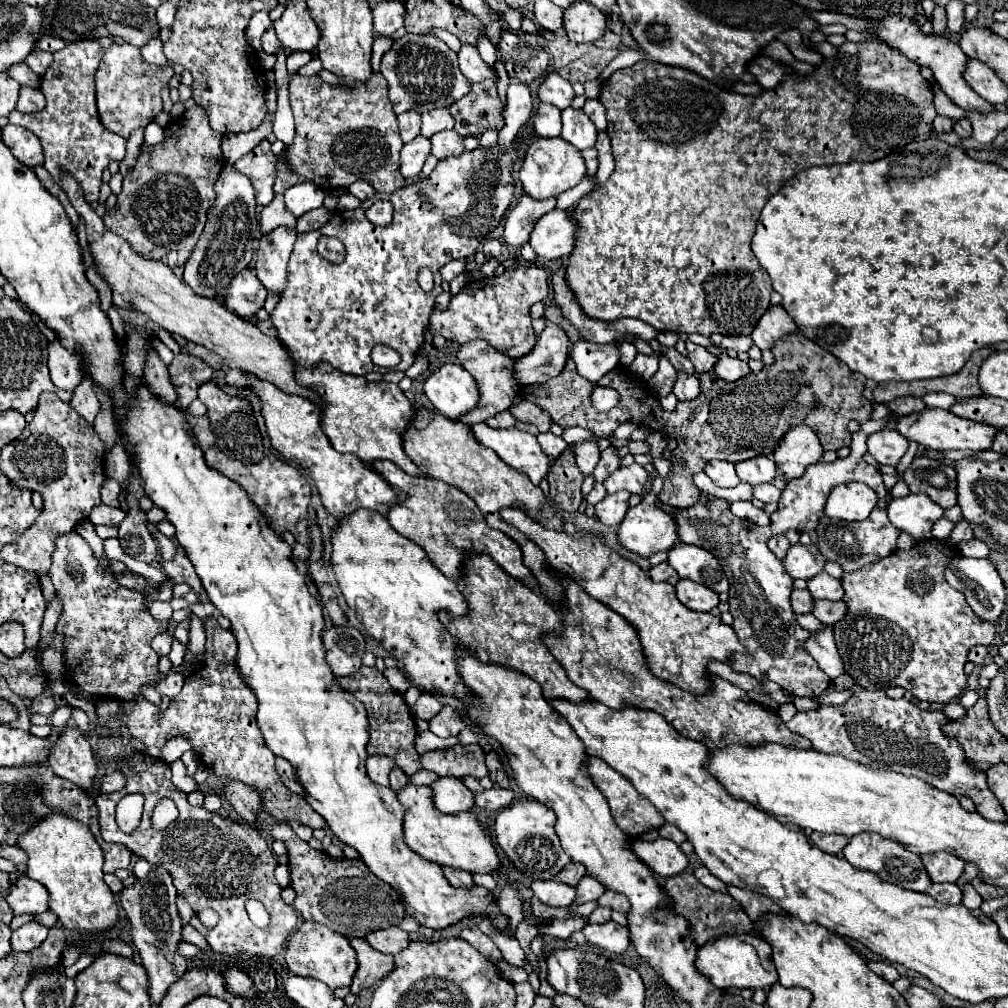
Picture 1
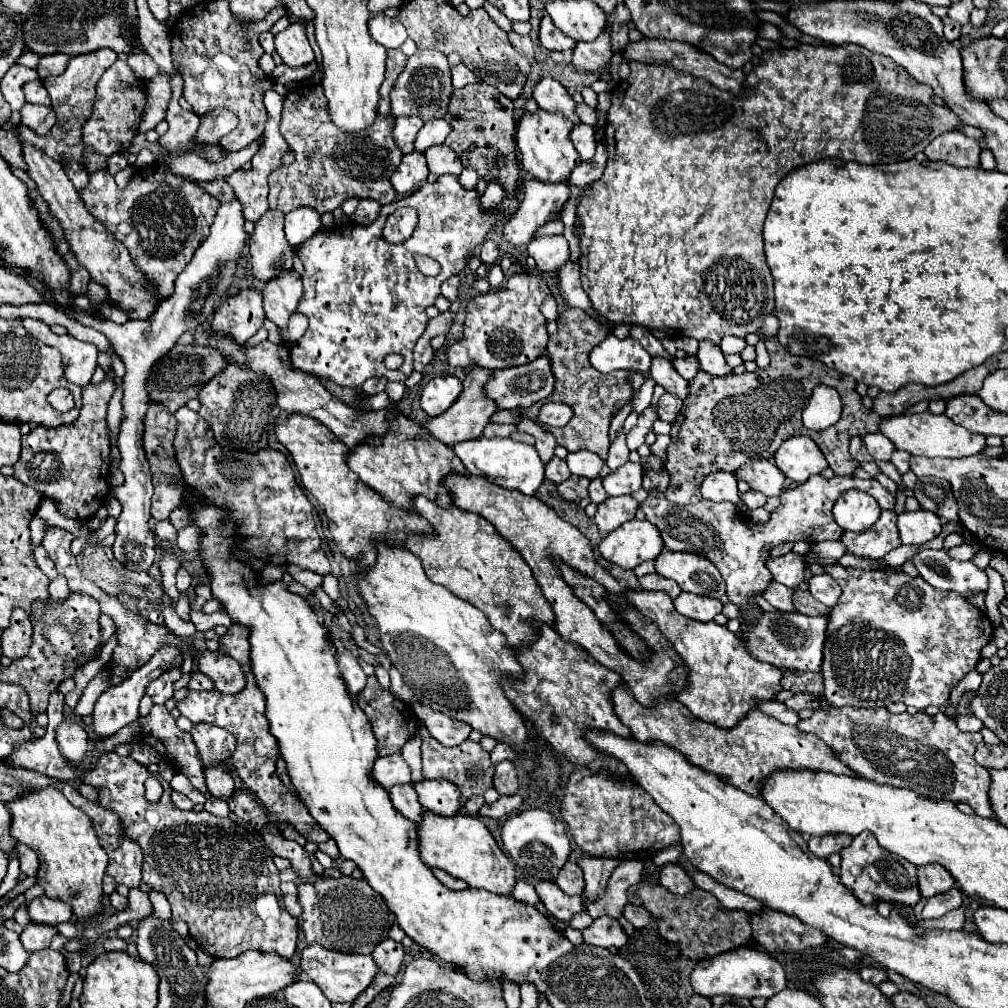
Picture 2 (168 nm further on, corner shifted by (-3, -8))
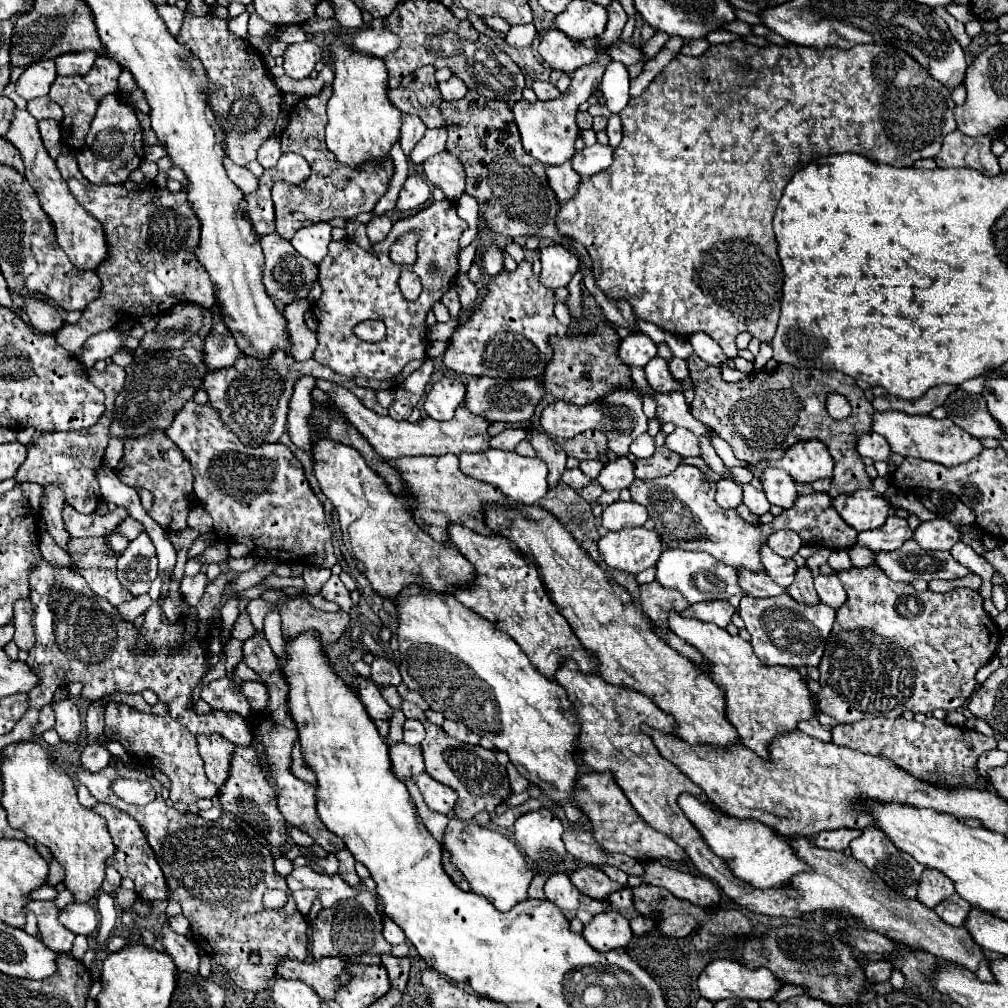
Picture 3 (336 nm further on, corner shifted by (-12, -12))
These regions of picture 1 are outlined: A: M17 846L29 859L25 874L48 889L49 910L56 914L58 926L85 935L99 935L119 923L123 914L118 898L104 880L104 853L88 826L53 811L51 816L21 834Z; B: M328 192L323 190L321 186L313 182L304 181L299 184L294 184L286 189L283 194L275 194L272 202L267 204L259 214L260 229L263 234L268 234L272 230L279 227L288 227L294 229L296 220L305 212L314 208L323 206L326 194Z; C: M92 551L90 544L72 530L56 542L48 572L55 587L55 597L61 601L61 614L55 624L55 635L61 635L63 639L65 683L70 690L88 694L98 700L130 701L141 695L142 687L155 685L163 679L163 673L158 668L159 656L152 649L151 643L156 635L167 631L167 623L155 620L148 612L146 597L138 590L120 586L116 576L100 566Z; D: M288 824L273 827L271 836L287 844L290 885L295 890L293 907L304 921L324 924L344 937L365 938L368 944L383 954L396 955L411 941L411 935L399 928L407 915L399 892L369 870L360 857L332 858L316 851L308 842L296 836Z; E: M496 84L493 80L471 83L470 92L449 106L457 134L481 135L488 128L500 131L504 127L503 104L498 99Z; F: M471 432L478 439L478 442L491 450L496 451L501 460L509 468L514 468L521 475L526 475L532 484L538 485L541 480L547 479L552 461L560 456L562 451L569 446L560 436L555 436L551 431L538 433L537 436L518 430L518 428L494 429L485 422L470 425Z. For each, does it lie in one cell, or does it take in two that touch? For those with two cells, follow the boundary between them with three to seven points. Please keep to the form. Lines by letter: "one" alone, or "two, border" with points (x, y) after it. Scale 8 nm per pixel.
A: one
B: two, border (284, 195), (285, 207), (296, 219)
C: one
D: two, border (398, 927), (389, 926), (370, 931), (364, 937)
E: one
F: two, border (537, 436), (537, 442), (541, 449), (553, 459)

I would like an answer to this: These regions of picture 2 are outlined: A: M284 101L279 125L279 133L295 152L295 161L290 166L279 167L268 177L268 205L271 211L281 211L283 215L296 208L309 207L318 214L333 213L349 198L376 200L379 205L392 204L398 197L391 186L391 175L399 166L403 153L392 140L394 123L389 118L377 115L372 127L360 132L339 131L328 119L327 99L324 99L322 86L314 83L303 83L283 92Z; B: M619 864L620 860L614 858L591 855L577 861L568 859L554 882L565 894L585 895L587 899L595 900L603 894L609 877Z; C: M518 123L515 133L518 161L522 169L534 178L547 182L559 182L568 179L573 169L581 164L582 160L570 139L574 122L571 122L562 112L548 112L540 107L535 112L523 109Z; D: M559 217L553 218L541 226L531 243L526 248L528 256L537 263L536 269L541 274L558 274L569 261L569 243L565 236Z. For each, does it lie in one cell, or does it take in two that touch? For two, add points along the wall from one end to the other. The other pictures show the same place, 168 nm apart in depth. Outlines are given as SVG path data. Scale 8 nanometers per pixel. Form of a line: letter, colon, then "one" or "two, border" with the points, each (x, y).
A: one
B: two, border (576, 861), (576, 864), (583, 872), (584, 894)
C: one
D: two, border (561, 235), (547, 235), (534, 237)

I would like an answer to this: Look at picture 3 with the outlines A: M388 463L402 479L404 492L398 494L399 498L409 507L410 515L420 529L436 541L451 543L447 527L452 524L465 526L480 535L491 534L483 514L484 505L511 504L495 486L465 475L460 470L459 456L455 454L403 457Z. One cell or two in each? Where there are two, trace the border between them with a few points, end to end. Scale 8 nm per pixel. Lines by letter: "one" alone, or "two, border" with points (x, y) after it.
A: one

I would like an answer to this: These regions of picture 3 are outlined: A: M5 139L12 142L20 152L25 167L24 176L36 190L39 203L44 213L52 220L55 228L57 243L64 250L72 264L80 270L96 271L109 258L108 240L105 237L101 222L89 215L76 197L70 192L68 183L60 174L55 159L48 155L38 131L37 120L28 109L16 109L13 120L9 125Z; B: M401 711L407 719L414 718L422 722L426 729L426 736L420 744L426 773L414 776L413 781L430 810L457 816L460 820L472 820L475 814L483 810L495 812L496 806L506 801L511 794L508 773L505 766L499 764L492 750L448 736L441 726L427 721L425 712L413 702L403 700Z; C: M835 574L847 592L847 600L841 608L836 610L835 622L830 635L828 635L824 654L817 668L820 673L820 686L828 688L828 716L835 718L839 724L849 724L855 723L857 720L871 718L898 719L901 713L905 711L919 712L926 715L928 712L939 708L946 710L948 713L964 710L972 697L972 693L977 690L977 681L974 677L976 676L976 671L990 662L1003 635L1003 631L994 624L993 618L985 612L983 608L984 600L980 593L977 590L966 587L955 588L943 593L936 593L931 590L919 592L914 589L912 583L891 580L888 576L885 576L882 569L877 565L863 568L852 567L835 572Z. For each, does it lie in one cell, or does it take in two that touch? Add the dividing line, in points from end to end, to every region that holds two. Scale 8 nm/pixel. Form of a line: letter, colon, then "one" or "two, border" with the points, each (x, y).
A: one
B: two, border (426, 773), (433, 779), (447, 785), (456, 793), (457, 799), (452, 808), (452, 815)
C: one

